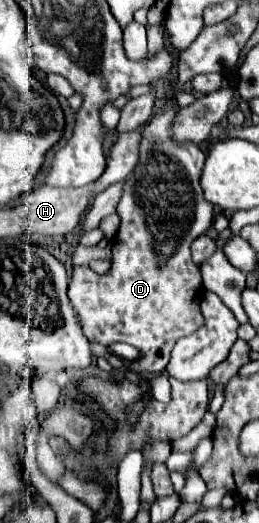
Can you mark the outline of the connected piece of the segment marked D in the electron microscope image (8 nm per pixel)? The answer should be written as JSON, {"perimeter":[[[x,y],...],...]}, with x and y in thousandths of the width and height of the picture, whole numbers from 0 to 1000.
{"perimeter":[[[668,191],[660,199],[629,203],[568,241],[544,245],[544,302],[514,340],[498,337],[498,344],[483,348],[475,379],[452,394],[467,432],[436,459],[436,497],[421,524],[375,528],[344,509],[293,509],[266,543],[266,574],[313,612],[328,642],[351,654],[398,658],[405,665],[444,654],[483,654],[552,673],[552,685],[514,696],[521,715],[629,707],[653,692],[653,677],[676,654],[707,642],[745,639],[784,620],[784,604],[768,597],[776,566],[761,566],[776,520],[737,497],[737,463],[776,447],[799,447],[822,421],[822,390],[784,379],[784,359],[768,352],[792,310],[776,283],[753,275],[683,279],[653,268],[660,226],[683,218],[683,210],[691,203]]]}

